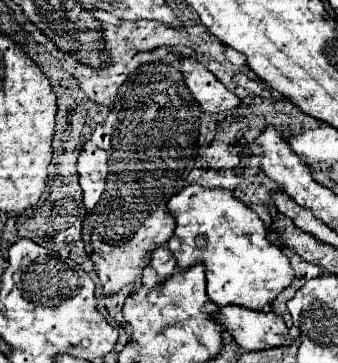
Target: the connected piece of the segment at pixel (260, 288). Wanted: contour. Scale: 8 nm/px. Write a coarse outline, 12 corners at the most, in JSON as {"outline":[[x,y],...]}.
{"outline":[[229,191],[171,197],[179,269],[209,299],[261,311],[295,279],[263,221]]}

